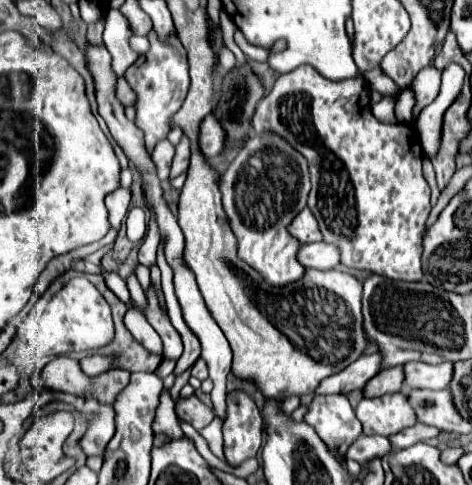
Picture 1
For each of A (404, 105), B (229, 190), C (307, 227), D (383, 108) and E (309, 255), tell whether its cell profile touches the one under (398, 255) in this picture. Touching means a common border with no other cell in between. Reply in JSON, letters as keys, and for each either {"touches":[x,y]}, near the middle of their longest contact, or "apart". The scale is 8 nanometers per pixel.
{"A":{"touches":[405,122]},"B":{"touches":[296,150]},"C":{"touches":[316,220]},"D":{"touches":[378,119]},"E":{"touches":[337,249]}}

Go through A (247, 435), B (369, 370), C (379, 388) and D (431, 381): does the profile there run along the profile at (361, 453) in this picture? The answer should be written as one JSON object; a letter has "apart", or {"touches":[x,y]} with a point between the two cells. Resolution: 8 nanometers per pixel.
{"A":"apart","B":"apart","C":"apart","D":"apart"}

